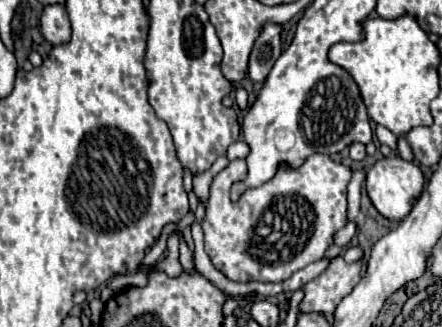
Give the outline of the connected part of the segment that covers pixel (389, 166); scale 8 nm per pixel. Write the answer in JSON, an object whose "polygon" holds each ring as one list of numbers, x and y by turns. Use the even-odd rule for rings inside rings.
{"polygon":[[389,156,389,158,377,160,369,168,369,174,365,180,365,188,367,188,367,194,373,202,373,206,379,210,379,214,383,214,387,220,393,220,393,222,401,222,411,212,413,202,423,192,423,186,425,186,425,178,423,178,419,164,407,162,399,156]]}

